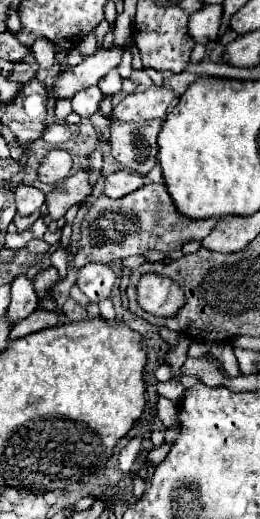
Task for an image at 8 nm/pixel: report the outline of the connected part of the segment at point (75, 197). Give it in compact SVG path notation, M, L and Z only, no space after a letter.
M78 170L76 174L68 176L64 184L56 186L50 194L46 194L46 206L52 216L52 220L58 220L66 214L66 210L74 204L84 202L88 196L92 196L92 182L88 170Z

